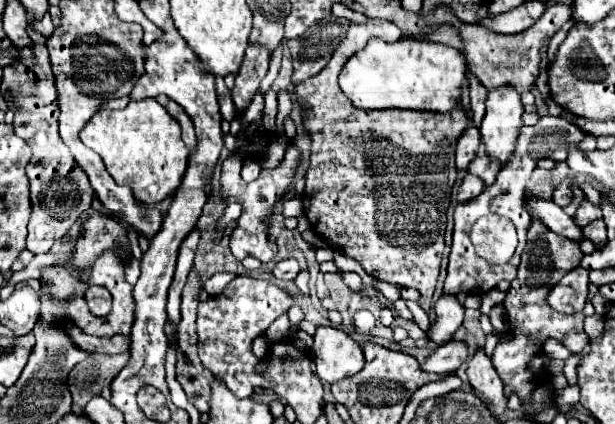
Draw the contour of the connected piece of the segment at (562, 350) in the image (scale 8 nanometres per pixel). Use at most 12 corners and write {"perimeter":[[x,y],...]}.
{"perimeter":[[547,338],[543,350],[549,358],[567,360],[571,352],[553,338]]}

